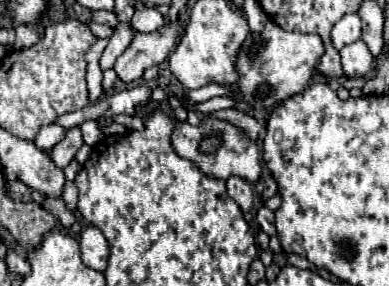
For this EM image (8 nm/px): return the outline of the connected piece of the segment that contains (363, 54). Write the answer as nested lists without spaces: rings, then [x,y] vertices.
[[[361,39],[341,49],[341,63],[347,77],[365,77],[373,71],[373,55]]]

